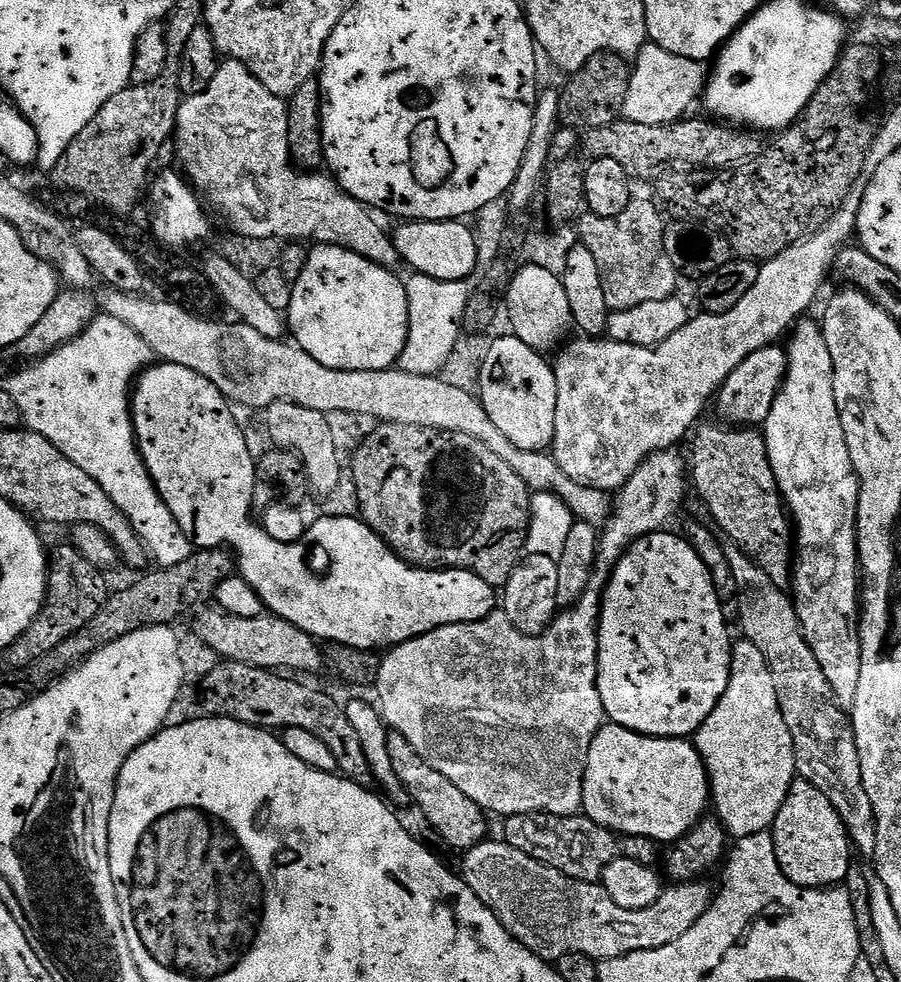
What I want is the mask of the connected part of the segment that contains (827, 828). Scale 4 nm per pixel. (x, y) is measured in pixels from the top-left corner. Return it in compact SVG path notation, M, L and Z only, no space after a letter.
M799 778L792 781L786 794L786 802L782 802L782 810L778 810L778 818L772 823L770 831L778 866L782 874L790 878L790 882L803 888L830 888L843 885L847 881L848 869L854 864L854 848L848 839L848 831L844 829L842 818L838 818L838 810L830 806L826 794L822 794L822 790L818 790L810 782Z

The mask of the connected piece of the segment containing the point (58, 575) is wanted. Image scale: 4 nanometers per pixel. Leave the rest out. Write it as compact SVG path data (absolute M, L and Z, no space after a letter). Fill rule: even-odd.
M71 544L60 546L55 552L53 550L49 559L48 592L44 595L40 613L30 627L2 653L2 660L15 670L29 668L35 660L54 650L54 646L70 638L70 634L82 630L82 626L86 626L86 622L90 622L90 618L94 618L94 614L98 614L98 610L108 601L110 587L104 580L107 580L105 573L91 566Z

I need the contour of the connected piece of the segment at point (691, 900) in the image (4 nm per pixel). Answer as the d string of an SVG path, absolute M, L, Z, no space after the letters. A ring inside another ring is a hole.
M489 838L467 849L463 856L459 871L470 890L494 910L498 922L506 926L515 940L549 962L571 952L586 954L599 962L670 946L670 942L678 942L678 938L706 914L714 895L714 888L704 884L708 882L703 879L672 882L661 891L654 906L646 906L646 910L626 910L618 906L599 883L587 884L570 878L530 858L530 854L522 854L522 850L514 850L514 846L500 838Z

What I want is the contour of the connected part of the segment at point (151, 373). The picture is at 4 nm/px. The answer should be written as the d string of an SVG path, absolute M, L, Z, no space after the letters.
M163 362L153 363L136 377L136 383L130 393L130 403L132 405L132 425L136 431L136 445L140 448L140 456L144 460L146 470L158 490L162 502L166 502L170 514L174 514L174 522L178 522L182 534L186 534L189 542L200 550L205 548L231 550L234 553L239 575L243 576L244 580L258 594L265 609L271 615L280 616L286 622L298 626L298 630L306 630L306 634L316 637L317 641L325 642L324 640L328 640L329 645L345 644L355 648L387 650L407 640L418 638L435 628L450 626L451 624L478 622L482 618L492 615L497 607L497 593L486 582L482 582L482 578L478 578L478 574L467 572L461 568L415 568L413 564L407 564L402 557L398 556L395 550L356 514L352 514L352 516L324 516L321 520L314 521L313 524L311 521L306 528L306 543L303 545L303 547L305 546L304 560L299 560L296 557L296 550L298 550L296 544L278 542L274 538L270 538L270 534L266 534L266 530L257 521L256 524L252 521L252 515L254 515L252 495L256 485L256 460L254 455L252 456L251 450L248 449L248 440L244 437L244 432L240 429L235 414L232 413L234 411L233 405L220 393L218 386L214 386L214 382L202 378L202 374L194 374L194 370L186 370L186 366Z

